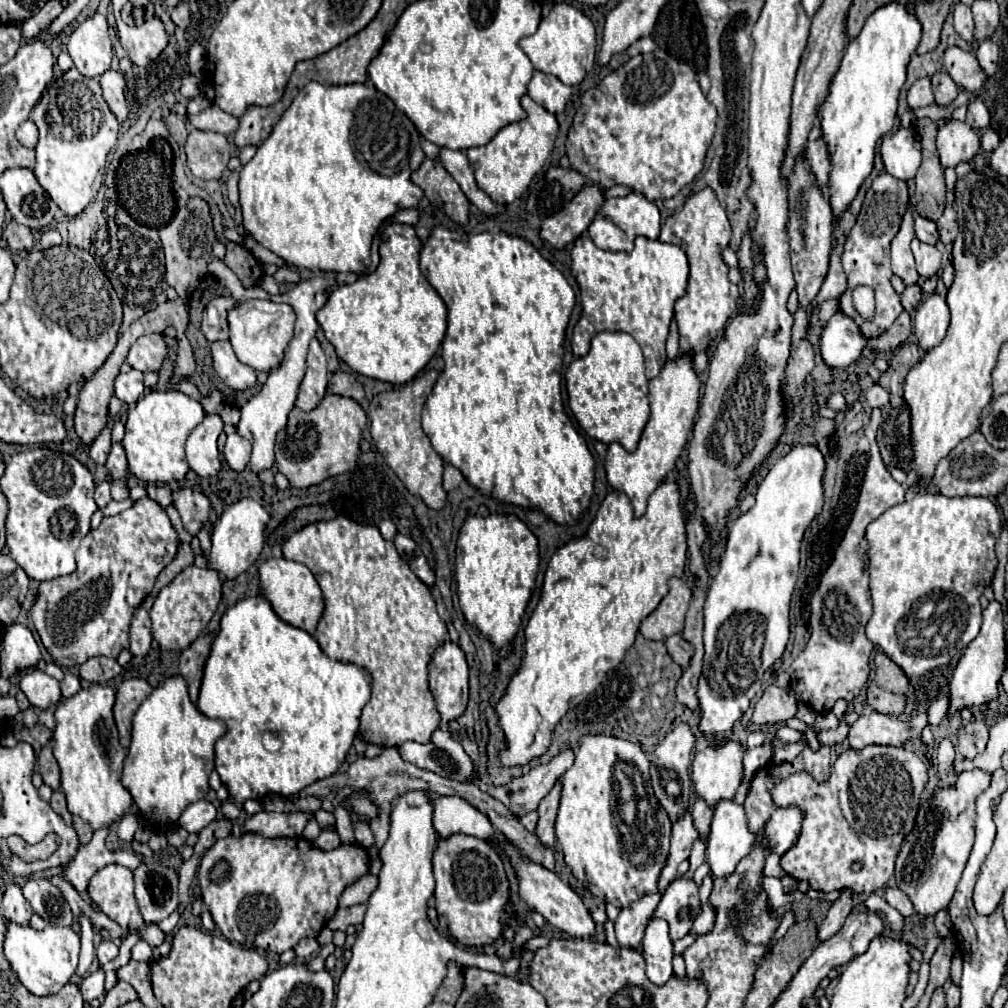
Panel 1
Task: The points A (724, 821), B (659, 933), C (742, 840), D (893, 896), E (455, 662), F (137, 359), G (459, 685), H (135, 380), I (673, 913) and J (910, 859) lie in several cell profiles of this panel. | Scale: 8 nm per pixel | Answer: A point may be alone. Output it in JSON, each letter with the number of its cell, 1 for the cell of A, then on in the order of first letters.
{"A":1,"B":2,"C":1,"D":3,"E":4,"F":5,"G":4,"H":6,"I":7,"J":8}

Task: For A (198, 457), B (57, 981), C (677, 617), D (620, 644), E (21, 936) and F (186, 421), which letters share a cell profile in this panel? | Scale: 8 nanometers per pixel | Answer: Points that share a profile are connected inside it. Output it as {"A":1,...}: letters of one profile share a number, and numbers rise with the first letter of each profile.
{"A":1,"B":2,"C":3,"D":4,"E":2,"F":5}

